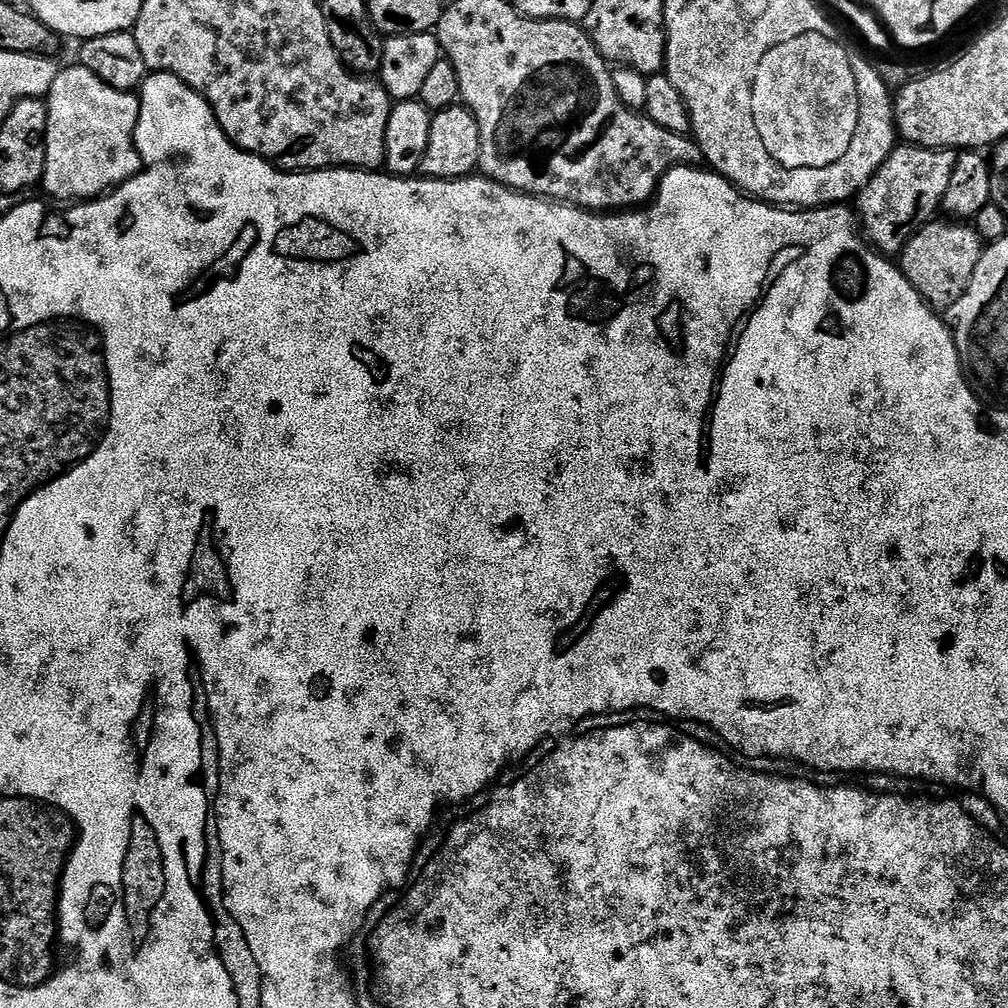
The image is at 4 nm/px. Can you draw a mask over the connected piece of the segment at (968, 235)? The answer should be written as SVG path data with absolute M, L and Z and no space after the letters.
M936 218L925 224L910 238L910 242L906 242L903 252L898 256L898 267L910 286L914 286L916 293L928 303L928 307L937 314L944 314L950 306L954 306L954 302L958 302L958 298L962 298L962 294L966 294L970 278L974 278L974 270L986 245L971 223L957 222L952 218L940 219Z

